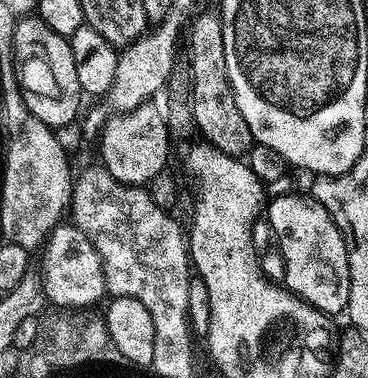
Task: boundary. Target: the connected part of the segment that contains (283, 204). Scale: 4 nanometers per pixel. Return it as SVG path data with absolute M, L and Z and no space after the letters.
M292 194L289 196L270 197L265 208L265 220L271 223L271 232L279 243L279 252L283 255L282 283L291 292L298 294L302 300L309 302L315 308L335 318L337 314L346 313L351 289L351 275L349 274L349 258L347 257L347 244L339 227L333 222L329 210L321 206L315 197L310 194Z

